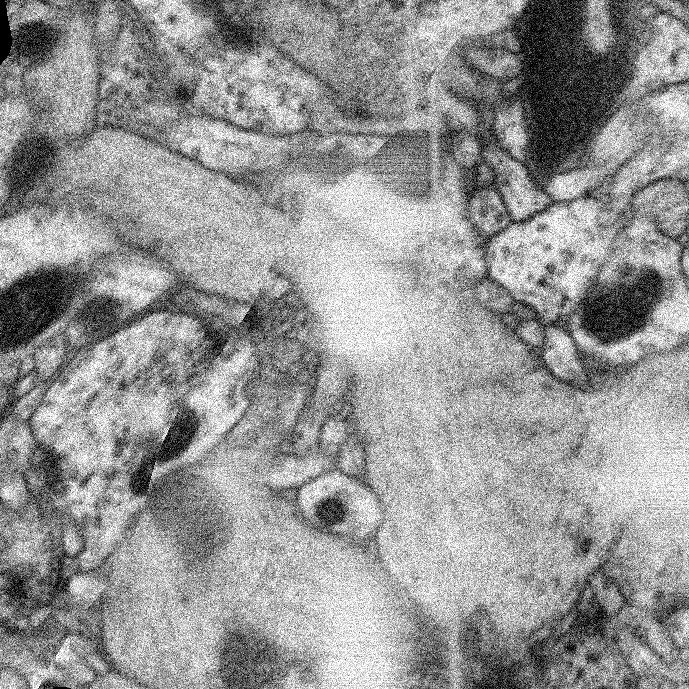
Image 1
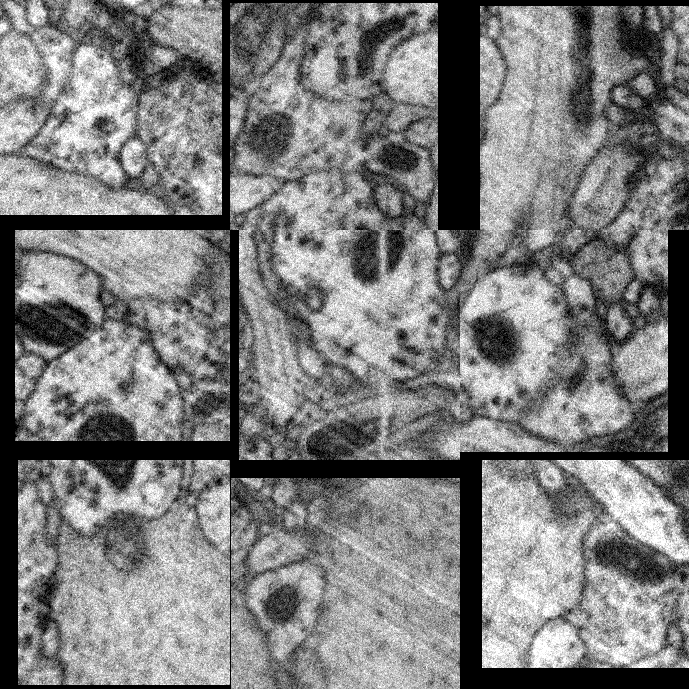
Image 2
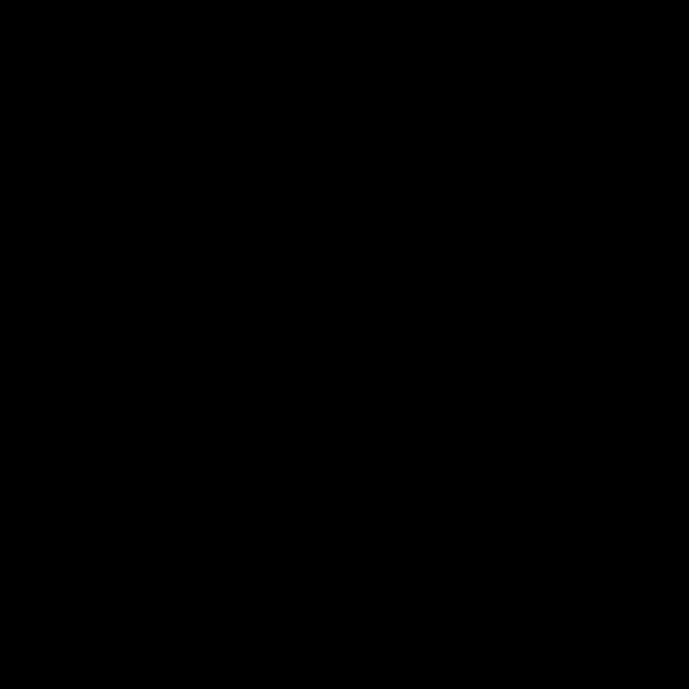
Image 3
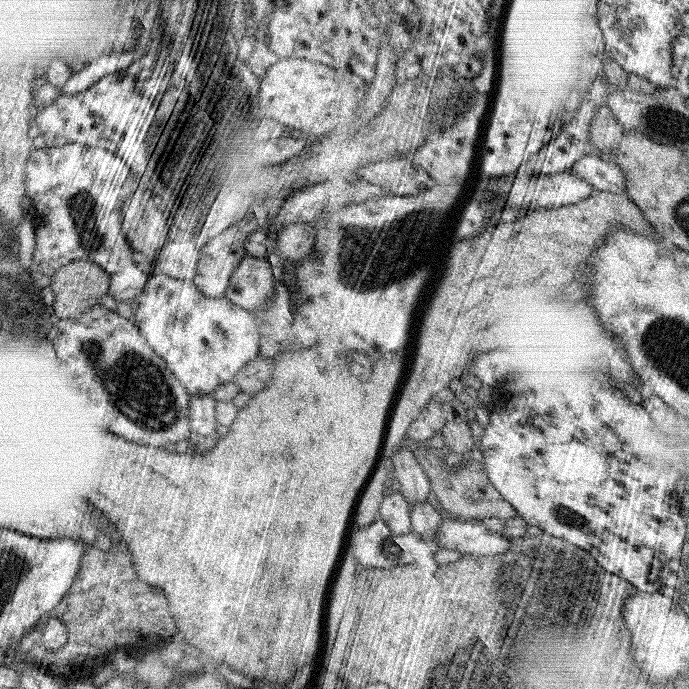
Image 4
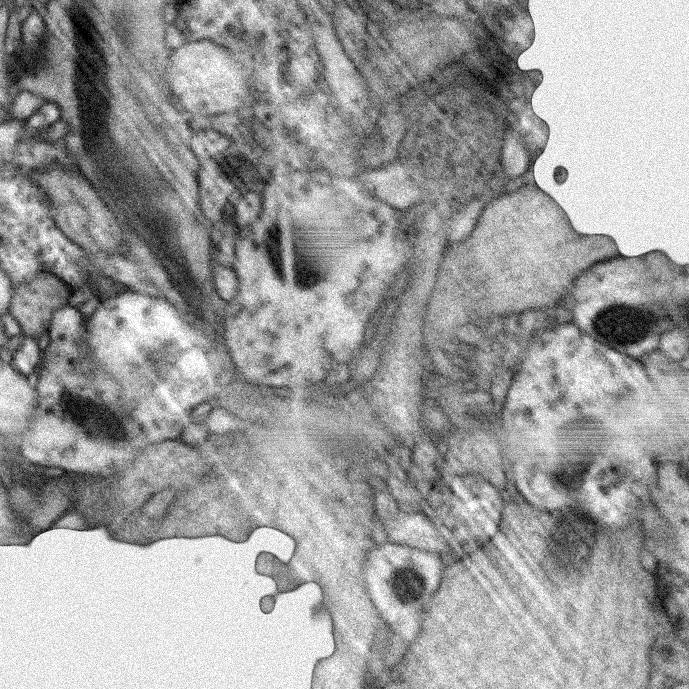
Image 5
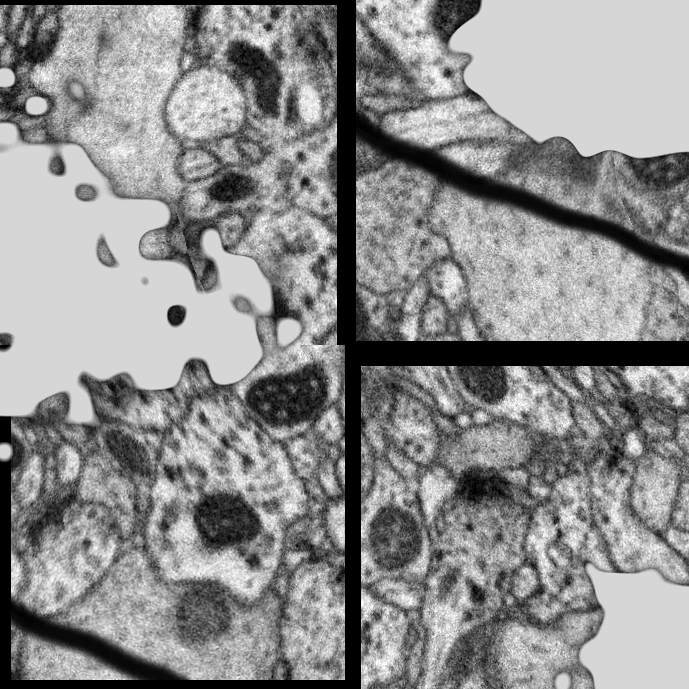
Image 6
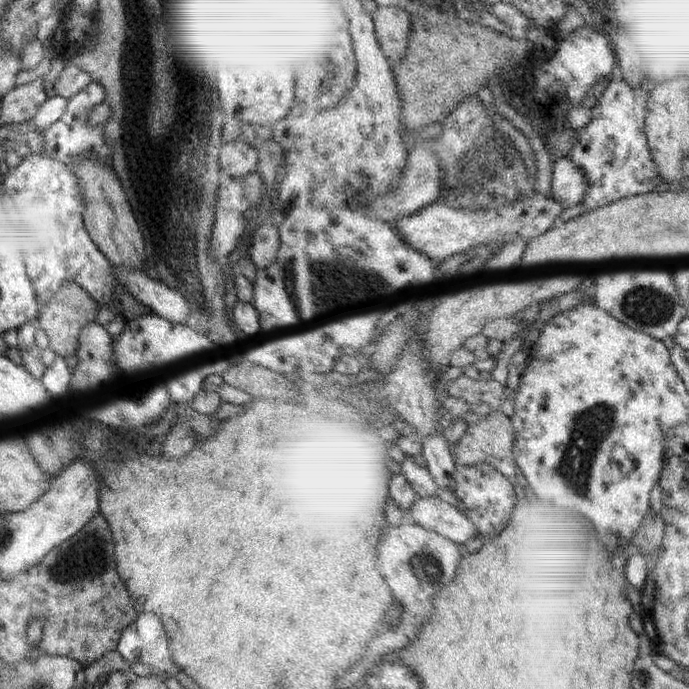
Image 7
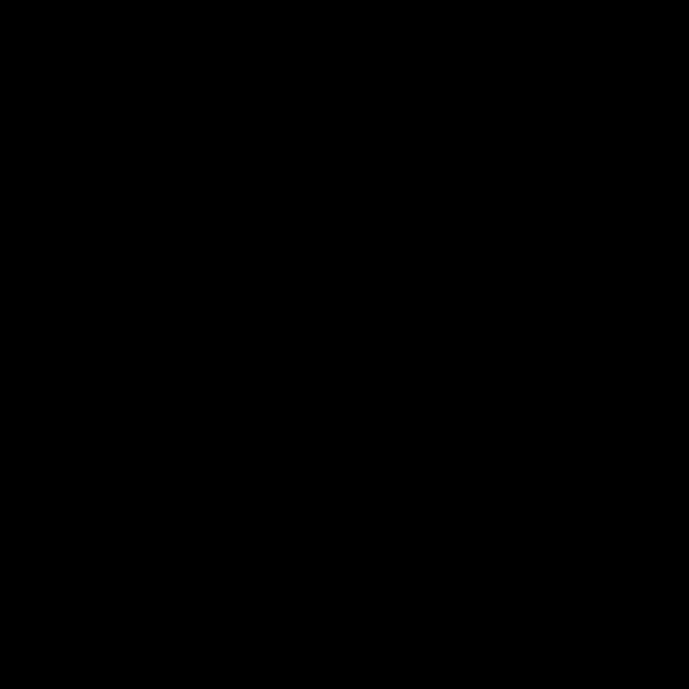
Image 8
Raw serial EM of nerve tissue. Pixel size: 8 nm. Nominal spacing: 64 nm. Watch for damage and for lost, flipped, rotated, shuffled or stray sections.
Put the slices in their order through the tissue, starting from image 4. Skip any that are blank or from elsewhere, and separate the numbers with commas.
4, 1, 7, 5, 2, 6

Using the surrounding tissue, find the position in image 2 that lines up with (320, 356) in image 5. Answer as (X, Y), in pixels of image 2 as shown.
(357, 352)

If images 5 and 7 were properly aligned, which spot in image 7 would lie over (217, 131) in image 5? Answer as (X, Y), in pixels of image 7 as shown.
(246, 143)

